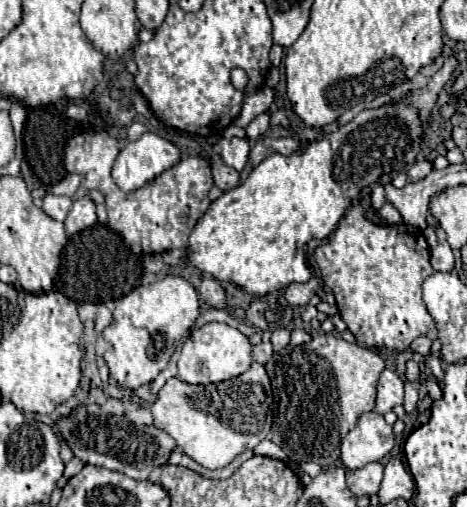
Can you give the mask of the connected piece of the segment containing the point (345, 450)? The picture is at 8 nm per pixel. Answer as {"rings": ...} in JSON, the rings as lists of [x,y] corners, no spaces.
{"rings":[[[369,411],[359,417],[357,425],[343,437],[341,441],[341,461],[347,469],[355,471],[365,467],[367,463],[381,461],[393,449],[393,427],[385,421],[385,417],[377,411]]]}

